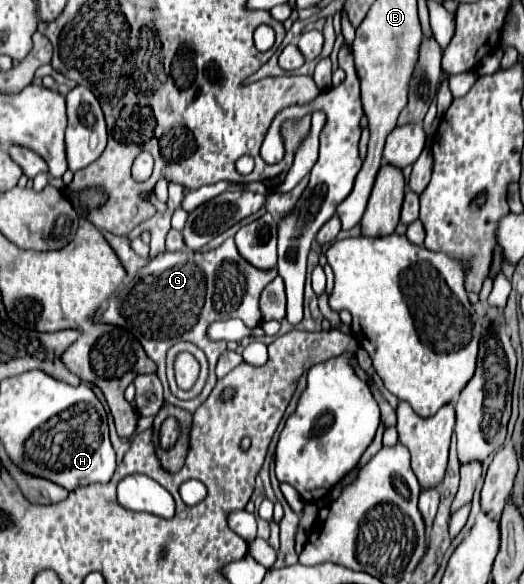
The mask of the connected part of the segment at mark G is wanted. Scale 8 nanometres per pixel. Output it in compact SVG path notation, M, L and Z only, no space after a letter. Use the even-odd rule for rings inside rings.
M227 238L219 248L207 252L161 252L137 272L137 276L133 278L133 286L121 286L117 292L113 292L101 322L129 330L141 342L145 354L157 364L159 378L165 390L165 402L195 412L195 408L203 402L203 398L209 396L211 388L215 386L215 364L221 356L221 342L213 342L207 336L209 324L217 320L239 318L245 322L245 326L255 328L261 322L259 294L275 276L275 270L263 272L247 264L239 256L233 238ZM179 340L193 342L207 356L209 378L205 382L205 388L201 390L203 398L199 394L193 400L179 400L169 392L169 384L165 378L165 352Z

